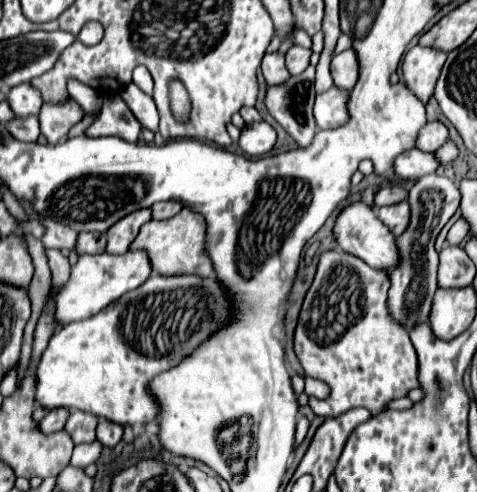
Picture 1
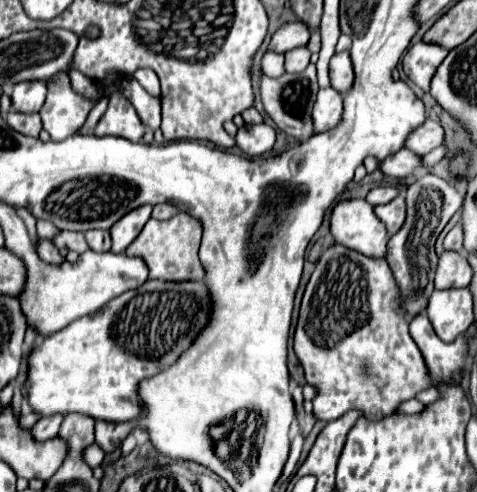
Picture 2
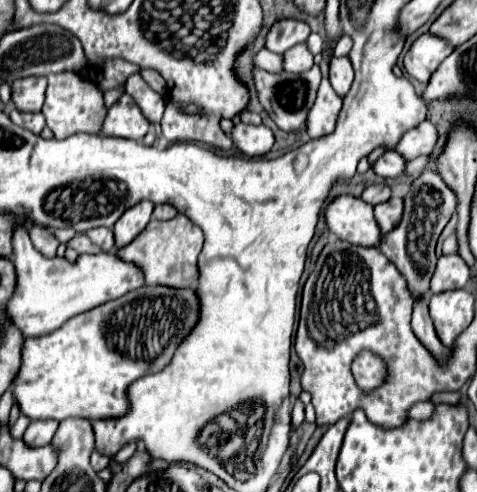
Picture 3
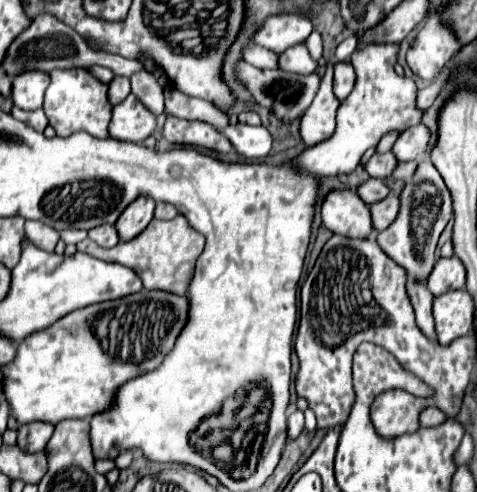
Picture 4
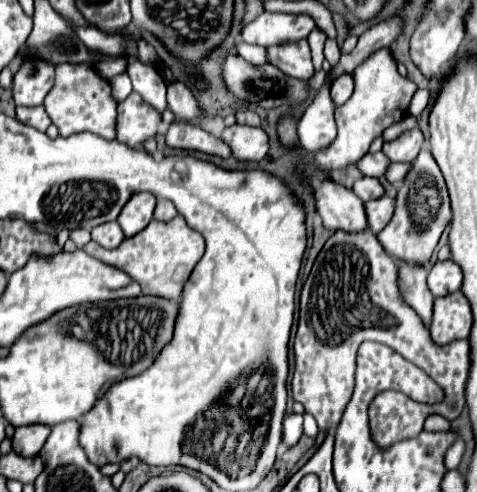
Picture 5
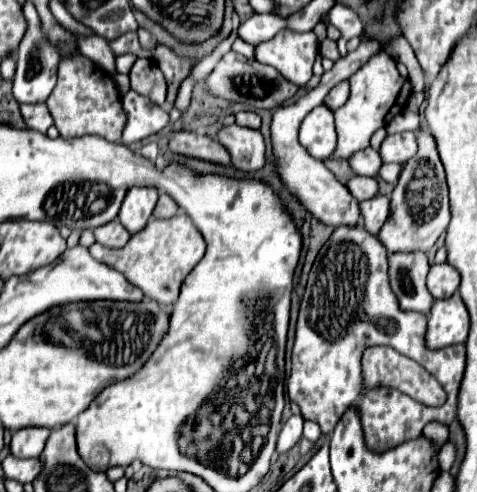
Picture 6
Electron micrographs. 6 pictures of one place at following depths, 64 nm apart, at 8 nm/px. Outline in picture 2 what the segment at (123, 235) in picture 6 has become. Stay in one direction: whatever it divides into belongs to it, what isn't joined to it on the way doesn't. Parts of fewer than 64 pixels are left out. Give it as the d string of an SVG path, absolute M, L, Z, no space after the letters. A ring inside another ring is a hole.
M88 230L86 240L92 250L108 252L110 250L110 232L108 230Z

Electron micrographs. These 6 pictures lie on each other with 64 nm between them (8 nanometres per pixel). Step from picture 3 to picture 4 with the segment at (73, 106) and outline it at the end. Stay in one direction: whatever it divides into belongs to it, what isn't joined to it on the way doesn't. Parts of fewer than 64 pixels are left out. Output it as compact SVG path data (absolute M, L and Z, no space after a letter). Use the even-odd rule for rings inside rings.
M66 68L50 72L52 82L46 90L44 112L58 136L74 132L88 132L96 138L108 138L108 124L112 120L112 104L108 102L108 84L94 78L86 68Z

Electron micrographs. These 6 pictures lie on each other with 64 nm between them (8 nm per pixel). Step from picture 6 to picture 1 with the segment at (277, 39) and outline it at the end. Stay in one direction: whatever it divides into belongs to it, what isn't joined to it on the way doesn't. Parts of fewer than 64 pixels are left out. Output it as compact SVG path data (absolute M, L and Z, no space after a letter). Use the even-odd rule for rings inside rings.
M292 46L286 54L286 68L290 74L300 74L306 70L306 66L310 64L310 50L302 48L302 46Z

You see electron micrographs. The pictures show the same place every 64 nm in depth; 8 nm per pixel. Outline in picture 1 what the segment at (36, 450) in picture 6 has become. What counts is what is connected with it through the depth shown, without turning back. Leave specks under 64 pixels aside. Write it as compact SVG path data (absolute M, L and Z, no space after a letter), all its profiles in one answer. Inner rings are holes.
M56 408L56 412L50 412L50 418L42 418L38 422L38 428L42 434L52 434L64 428L64 420L68 418L68 410L66 408Z

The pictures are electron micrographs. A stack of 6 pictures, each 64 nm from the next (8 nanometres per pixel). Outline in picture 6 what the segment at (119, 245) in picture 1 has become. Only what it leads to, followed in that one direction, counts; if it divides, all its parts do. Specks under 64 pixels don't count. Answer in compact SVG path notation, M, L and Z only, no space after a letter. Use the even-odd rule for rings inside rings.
M136 186L130 188L118 212L118 220L128 228L128 232L132 234L140 232L146 226L156 200L158 200L156 188L136 188Z

